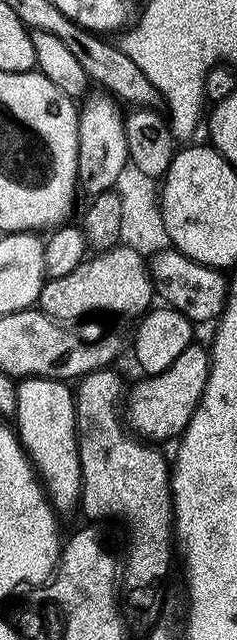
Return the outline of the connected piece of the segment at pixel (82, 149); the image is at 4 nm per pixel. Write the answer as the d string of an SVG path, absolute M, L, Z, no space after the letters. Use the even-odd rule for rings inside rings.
M101 95L87 97L78 113L77 168L79 187L89 197L109 193L113 189L119 173L126 165L129 165L130 158L130 153L127 150L125 117L123 111L120 112L121 105L111 95Z

